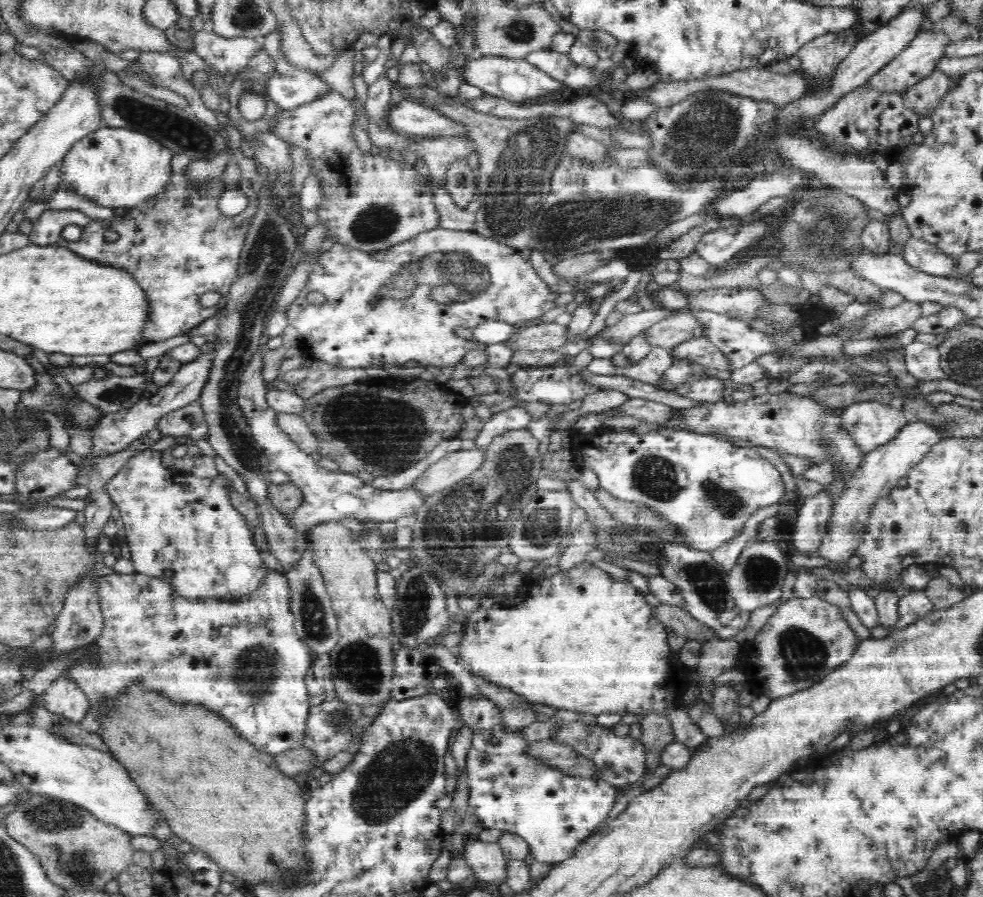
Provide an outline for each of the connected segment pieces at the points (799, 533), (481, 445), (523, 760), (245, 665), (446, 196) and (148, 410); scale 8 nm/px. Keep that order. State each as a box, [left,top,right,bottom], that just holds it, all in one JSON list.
[[793,487,834,553],[475,407,532,452],[455,696,617,865],[71,568,313,756],[435,188,477,230],[73,341,213,487]]

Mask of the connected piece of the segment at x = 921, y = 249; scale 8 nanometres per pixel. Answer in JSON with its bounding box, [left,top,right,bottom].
[900,237,955,276]

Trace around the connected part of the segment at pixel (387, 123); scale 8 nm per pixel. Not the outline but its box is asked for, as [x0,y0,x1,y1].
[365,72,402,137]

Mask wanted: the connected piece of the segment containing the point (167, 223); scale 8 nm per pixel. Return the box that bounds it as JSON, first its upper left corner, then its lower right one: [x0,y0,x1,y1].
[58,172,256,352]

